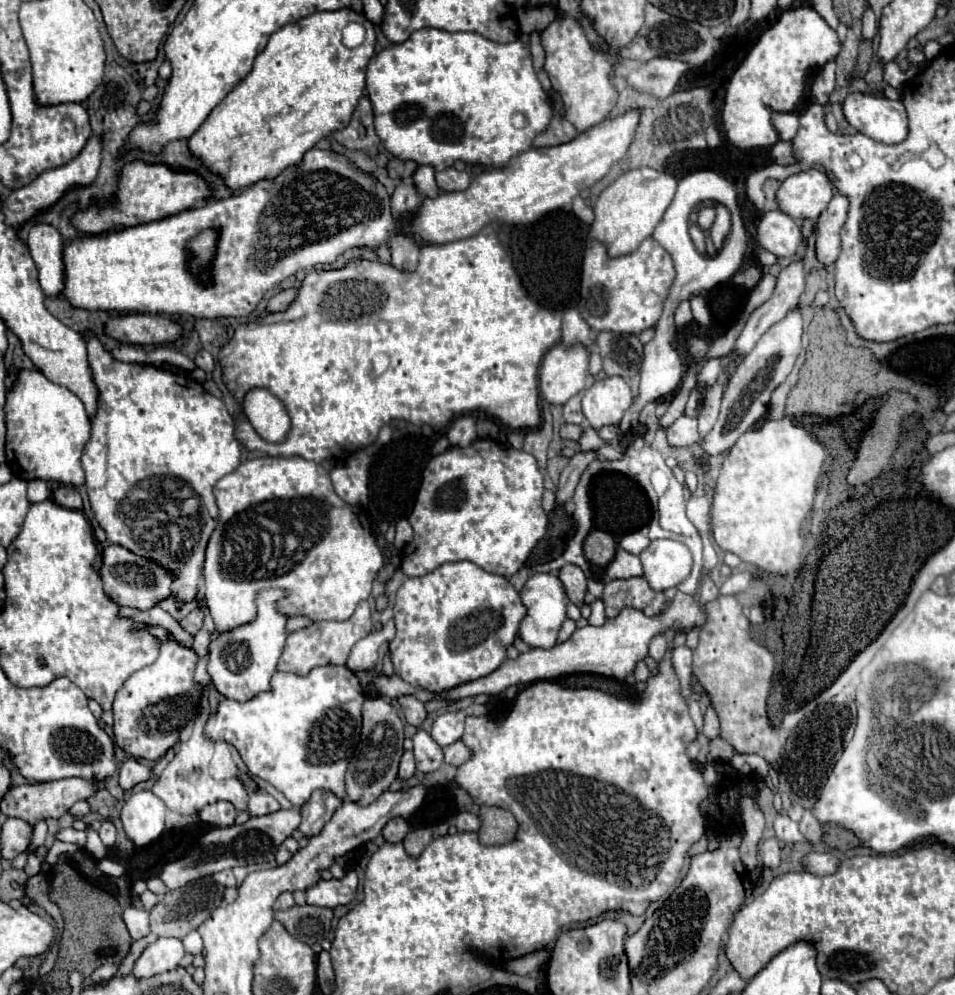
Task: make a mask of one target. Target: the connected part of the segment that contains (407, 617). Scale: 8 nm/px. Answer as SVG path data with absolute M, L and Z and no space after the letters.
M471 561L445 563L435 571L407 579L395 599L395 639L389 643L395 673L411 685L441 693L461 683L475 681L493 673L505 661L505 649L519 635L519 621L525 617L525 605L513 585L499 575L487 573Z

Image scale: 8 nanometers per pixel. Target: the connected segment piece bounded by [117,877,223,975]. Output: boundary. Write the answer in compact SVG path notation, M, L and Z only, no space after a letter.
M201 877L199 881L193 881L193 883L185 885L183 889L177 889L175 893L167 893L163 897L163 901L151 911L151 935L147 935L145 939L133 941L131 951L125 957L125 961L121 963L121 969L117 975L127 975L133 969L139 953L143 953L145 945L155 941L155 937L179 937L179 939L183 939L189 931L197 929L211 915L211 911L221 903L221 893L223 893L223 887L217 885L213 877Z

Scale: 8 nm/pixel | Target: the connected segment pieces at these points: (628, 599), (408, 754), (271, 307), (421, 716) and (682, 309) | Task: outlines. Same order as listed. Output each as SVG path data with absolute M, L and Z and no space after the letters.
M643 577L631 579L615 579L607 581L603 589L603 601L607 617L617 617L621 609L633 607L653 617L665 609L665 595L661 591L653 591Z
M405 751L399 763L399 777L401 779L409 779L415 773L415 759L413 759L413 751Z
M285 289L285 291L279 291L275 297L271 297L267 301L267 311L269 313L277 313L277 311L283 311L287 309L287 305L295 299L295 289Z
M403 695L403 697L399 697L399 705L401 705L403 713L405 713L407 723L419 727L425 721L427 711L425 711L425 705L419 699L415 699L411 695Z
M681 301L679 307L677 307L677 311L675 311L675 325L677 325L677 327L683 327L683 325L687 325L689 321L693 321L689 301Z

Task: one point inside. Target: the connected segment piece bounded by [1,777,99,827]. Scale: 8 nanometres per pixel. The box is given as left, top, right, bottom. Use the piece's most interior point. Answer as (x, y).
(35, 801)

